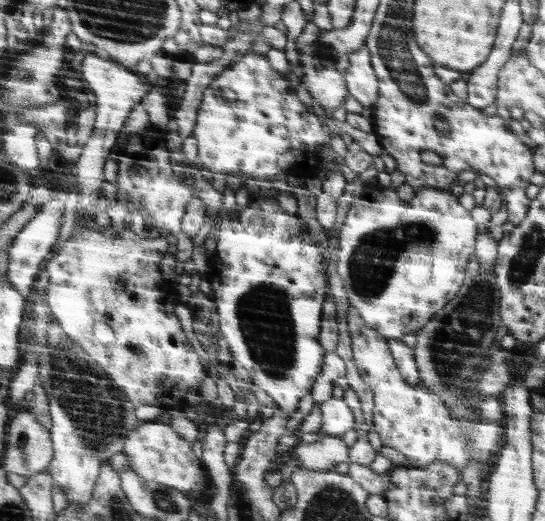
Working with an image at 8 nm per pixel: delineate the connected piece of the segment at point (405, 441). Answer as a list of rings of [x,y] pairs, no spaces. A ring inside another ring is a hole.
[[[351,306],[348,308],[347,320],[355,365],[359,375],[373,392],[373,430],[379,434],[383,446],[396,449],[405,455],[407,461],[405,465],[408,467],[427,467],[433,462],[447,461],[454,464],[458,471],[463,471],[471,459],[478,459],[481,463],[487,463],[491,453],[505,445],[505,428],[501,422],[478,420],[477,423],[465,423],[465,425],[459,423],[451,415],[450,409],[443,403],[443,399],[428,390],[423,380],[420,379],[420,382],[414,386],[406,382],[406,378],[398,370],[398,364],[394,362],[389,341],[379,335],[375,328],[370,328],[363,323],[362,317]]]

